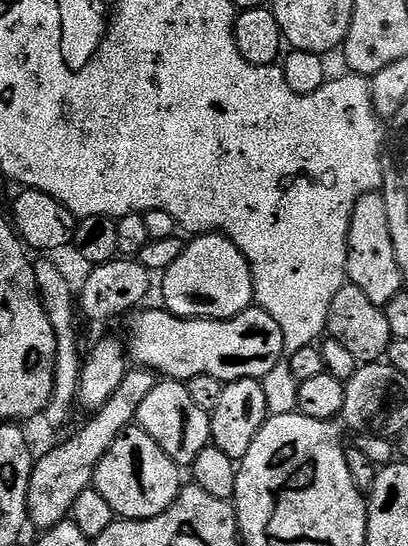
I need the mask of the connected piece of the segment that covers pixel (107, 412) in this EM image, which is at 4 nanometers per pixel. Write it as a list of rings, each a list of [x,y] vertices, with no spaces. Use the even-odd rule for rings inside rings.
[[[133,367],[122,378],[122,383],[110,398],[110,402],[106,402],[106,406],[93,415],[96,417],[77,436],[70,437],[65,444],[64,441],[57,443],[55,450],[50,454],[39,457],[33,463],[32,477],[28,487],[28,519],[31,527],[36,527],[36,530],[53,528],[58,526],[58,522],[69,519],[74,502],[78,499],[78,494],[82,494],[82,490],[90,487],[92,475],[96,472],[98,462],[106,454],[106,450],[110,450],[110,446],[114,446],[114,442],[124,432],[125,428],[135,421],[138,414],[138,406],[142,406],[142,402],[146,399],[146,394],[150,394],[150,390],[154,390],[156,383],[158,383],[158,376],[151,368]]]

